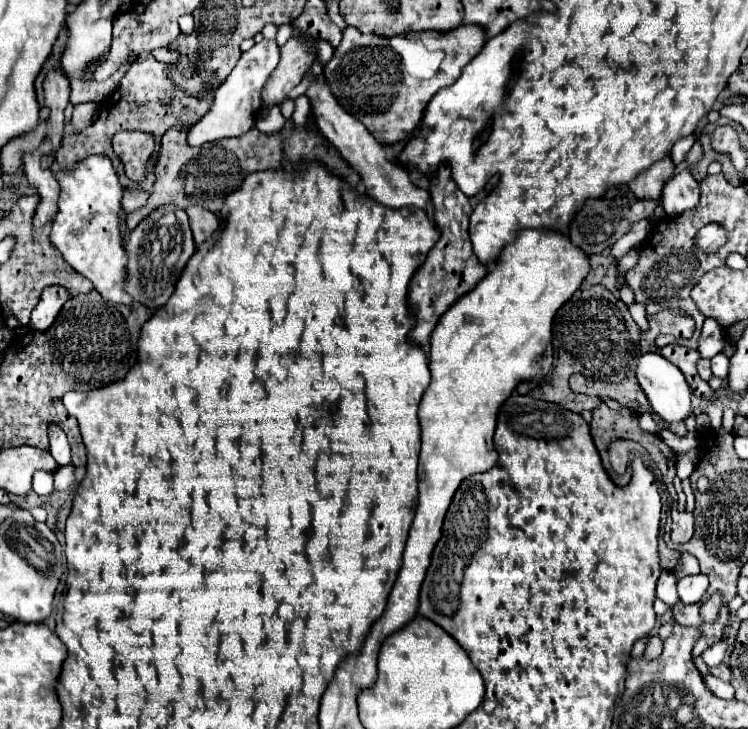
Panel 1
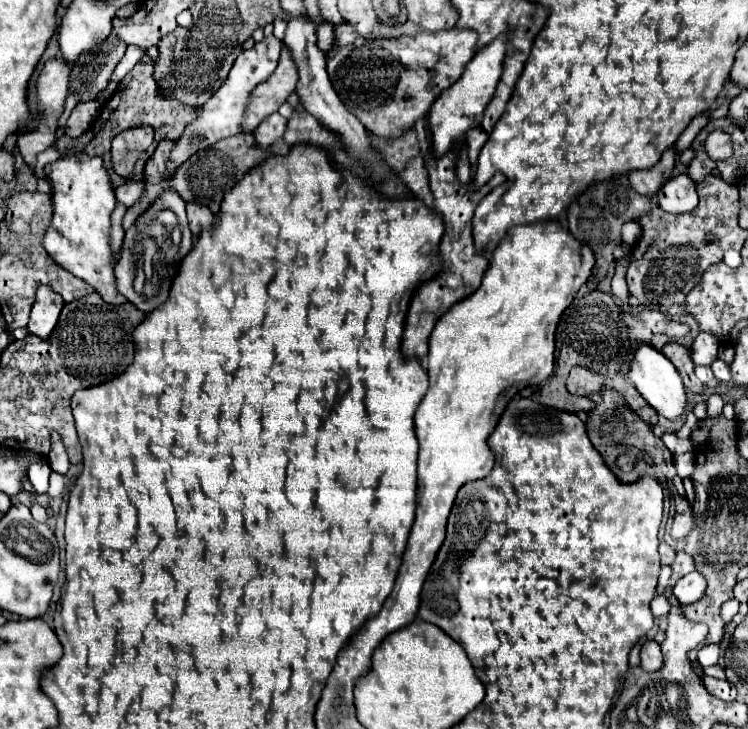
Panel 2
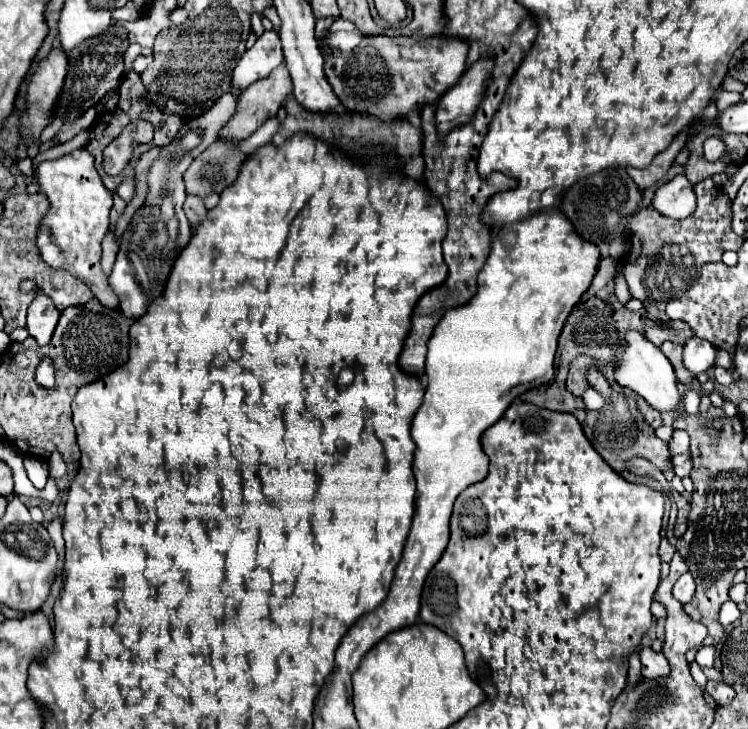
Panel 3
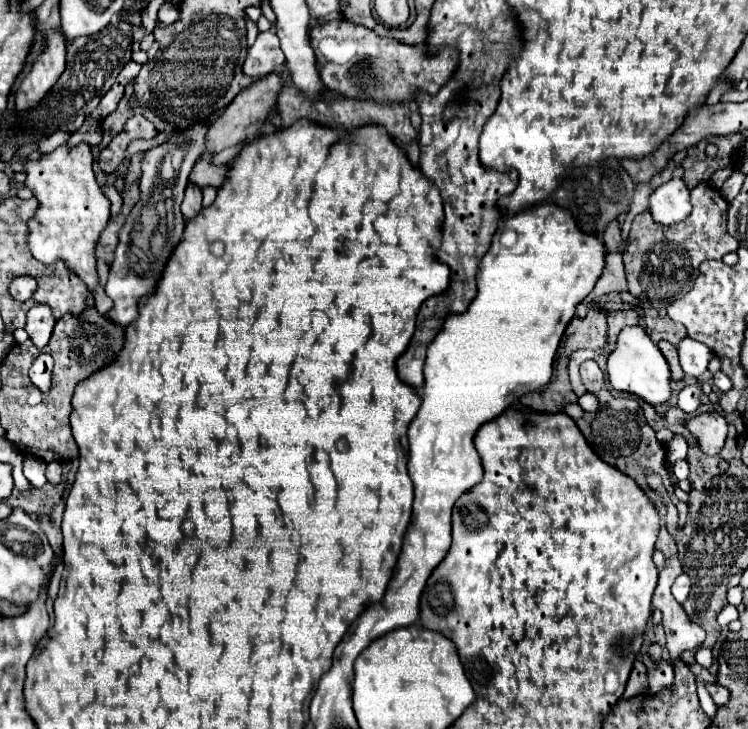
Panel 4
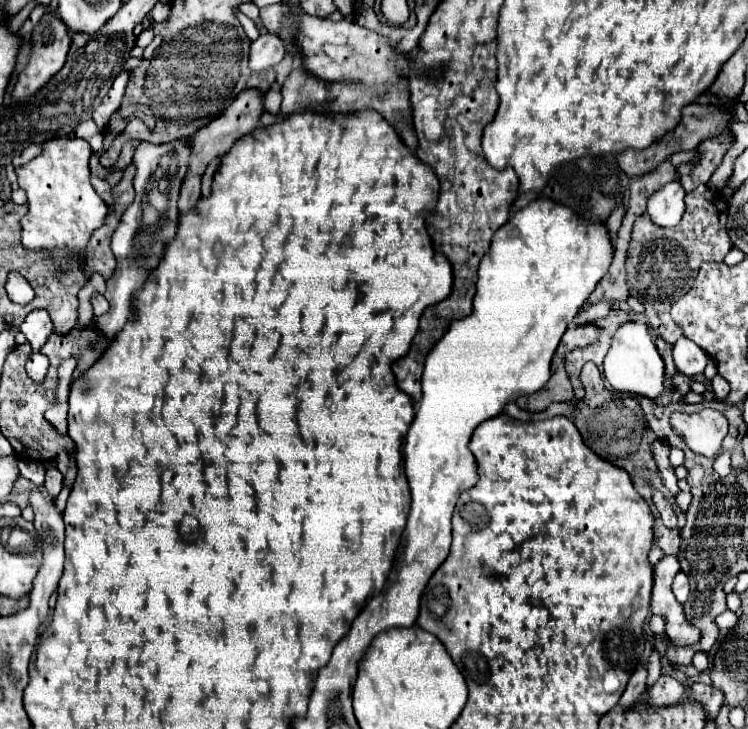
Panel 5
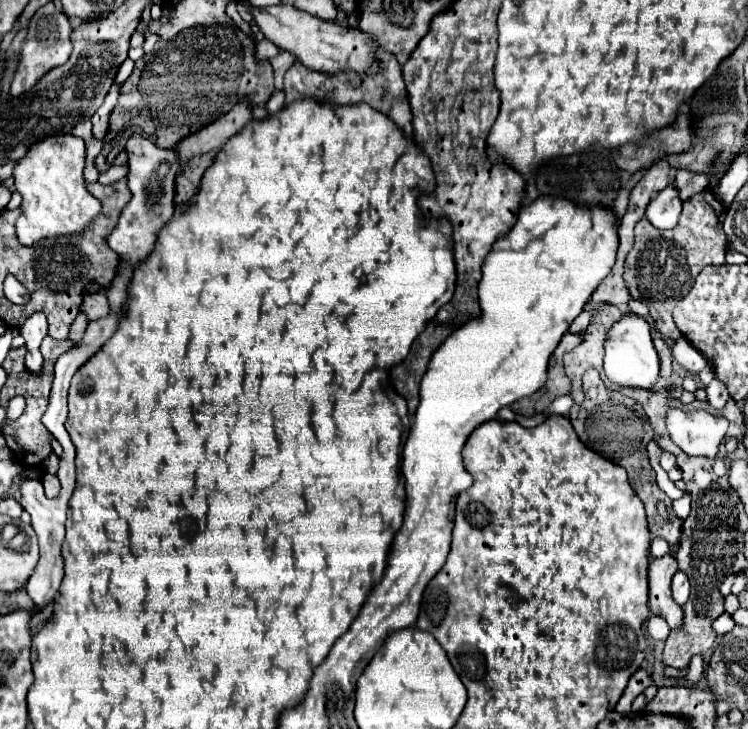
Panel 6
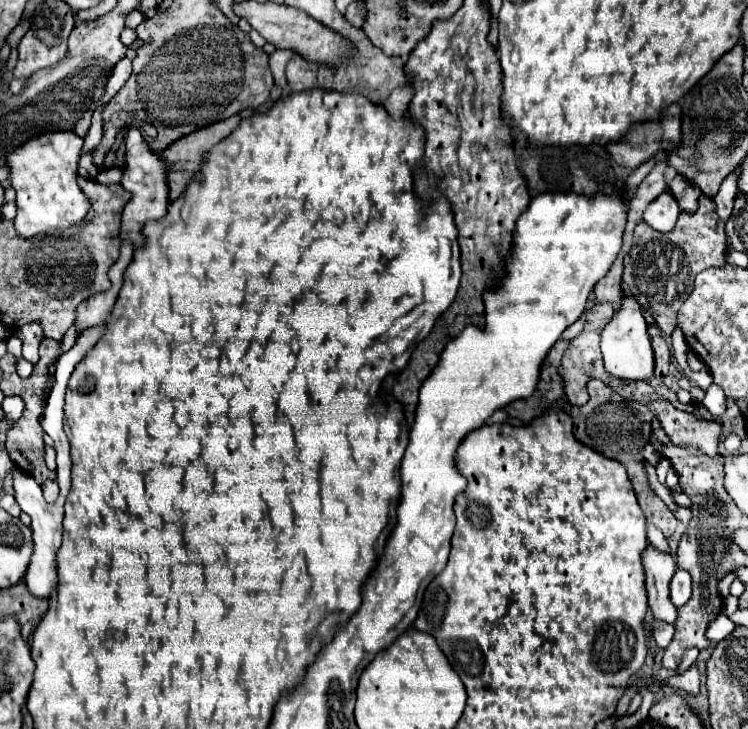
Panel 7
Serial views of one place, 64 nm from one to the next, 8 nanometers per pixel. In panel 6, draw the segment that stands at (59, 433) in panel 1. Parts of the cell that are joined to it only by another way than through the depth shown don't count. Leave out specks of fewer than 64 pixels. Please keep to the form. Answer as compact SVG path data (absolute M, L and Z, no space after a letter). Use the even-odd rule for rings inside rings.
M44 474L42 476L42 486L44 486L44 492L48 498L56 498L60 494L60 480L56 474Z

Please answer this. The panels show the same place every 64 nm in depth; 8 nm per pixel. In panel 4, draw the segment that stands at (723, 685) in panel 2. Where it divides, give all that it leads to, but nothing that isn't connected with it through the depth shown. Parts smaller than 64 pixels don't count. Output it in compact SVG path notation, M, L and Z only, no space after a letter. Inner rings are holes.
M714 682L714 684L706 684L706 688L708 688L710 696L714 698L716 706L722 706L722 704L726 704L726 702L730 700L730 690L726 690L724 686L720 686L718 682Z

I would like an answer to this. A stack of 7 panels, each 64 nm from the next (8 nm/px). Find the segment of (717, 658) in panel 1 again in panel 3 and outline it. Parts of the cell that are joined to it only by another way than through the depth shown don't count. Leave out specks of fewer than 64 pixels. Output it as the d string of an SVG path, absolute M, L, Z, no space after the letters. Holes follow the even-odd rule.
M702 646L696 654L696 662L704 668L704 666L714 666L714 654L716 654L716 648L714 646Z

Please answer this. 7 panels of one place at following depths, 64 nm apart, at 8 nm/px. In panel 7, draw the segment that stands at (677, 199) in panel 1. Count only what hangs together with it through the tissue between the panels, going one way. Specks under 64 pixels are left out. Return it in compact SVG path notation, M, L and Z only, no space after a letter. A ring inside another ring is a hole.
M668 190L664 194L660 194L656 200L652 200L644 212L644 220L654 230L660 230L660 232L672 230L678 216L680 216L680 206L678 206L676 198L672 196L672 192L668 192Z

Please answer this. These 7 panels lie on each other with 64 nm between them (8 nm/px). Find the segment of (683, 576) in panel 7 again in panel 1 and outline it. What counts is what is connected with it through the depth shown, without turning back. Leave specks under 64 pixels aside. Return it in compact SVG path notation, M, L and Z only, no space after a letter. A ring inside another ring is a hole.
M704 574L686 576L678 580L678 596L684 604L696 604L702 600L704 592L708 588L708 578Z

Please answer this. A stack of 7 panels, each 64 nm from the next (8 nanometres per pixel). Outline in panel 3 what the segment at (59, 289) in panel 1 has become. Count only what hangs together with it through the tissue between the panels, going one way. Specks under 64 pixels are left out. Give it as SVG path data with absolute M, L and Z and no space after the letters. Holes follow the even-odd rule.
M38 290L34 302L28 308L28 332L32 338L36 338L36 342L40 344L48 344L52 338L52 332L58 324L60 318L60 310L56 308L54 300L46 294L42 294Z

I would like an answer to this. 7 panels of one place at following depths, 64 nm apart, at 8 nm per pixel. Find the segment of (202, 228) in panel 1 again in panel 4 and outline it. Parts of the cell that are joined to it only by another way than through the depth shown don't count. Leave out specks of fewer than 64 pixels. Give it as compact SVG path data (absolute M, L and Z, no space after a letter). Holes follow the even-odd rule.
M188 184L186 196L184 196L184 202L182 202L182 214L184 214L186 220L192 220L200 212L202 212L202 192L196 190L196 186Z

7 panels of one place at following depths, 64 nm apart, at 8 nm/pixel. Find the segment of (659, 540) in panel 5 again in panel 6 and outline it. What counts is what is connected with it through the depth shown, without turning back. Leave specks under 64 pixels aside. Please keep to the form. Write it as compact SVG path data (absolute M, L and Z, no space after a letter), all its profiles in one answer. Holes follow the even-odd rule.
M590 368L588 372L584 372L582 382L584 382L586 398L584 398L582 404L574 404L570 408L570 422L576 430L576 434L580 436L580 440L590 450L594 450L594 452L598 450L604 458L608 458L614 464L626 468L632 488L636 490L636 494L640 496L640 500L646 506L652 536L664 538L670 544L670 550L676 550L678 538L680 538L680 532L682 532L682 520L676 514L670 514L670 522L664 522L660 518L658 510L656 510L656 502L664 500L666 506L668 506L668 512L672 512L672 500L656 484L656 472L652 470L650 460L648 460L648 452L646 452L646 444L654 438L654 434L652 434L652 428L650 428L648 420L638 412L638 402L628 398L628 396L622 396L620 392L608 390L596 368Z

